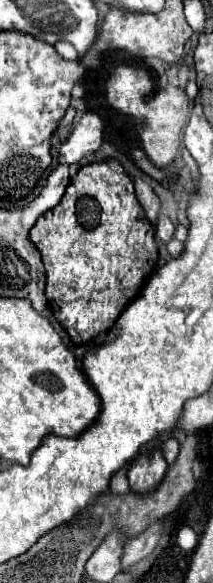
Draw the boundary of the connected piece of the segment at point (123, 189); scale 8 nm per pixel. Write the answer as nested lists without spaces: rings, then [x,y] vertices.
[[[115,158],[79,168],[79,172],[71,178],[61,202],[37,218],[29,236],[43,256],[47,276],[45,296],[49,308],[53,310],[61,326],[69,332],[75,344],[89,342],[99,332],[109,330],[123,312],[123,308],[135,298],[141,284],[153,272],[159,260],[155,226],[147,220],[135,196],[133,178]]]

